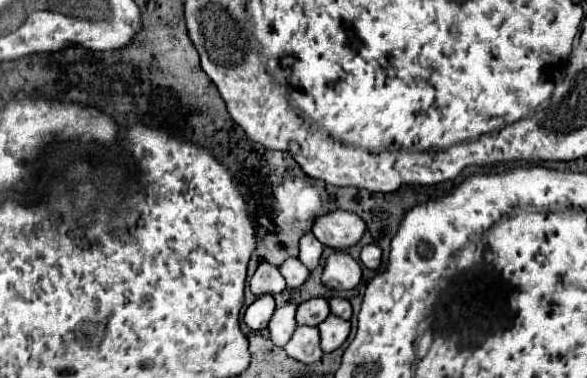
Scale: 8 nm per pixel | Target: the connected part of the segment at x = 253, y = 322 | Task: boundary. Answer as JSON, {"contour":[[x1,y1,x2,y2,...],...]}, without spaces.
{"contour":[[272,295,258,297,258,299,246,309,244,323,246,323,252,331,266,329,272,313,274,313,274,299,272,299]]}

